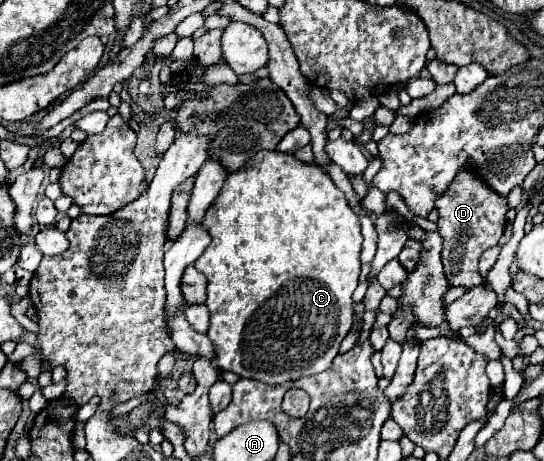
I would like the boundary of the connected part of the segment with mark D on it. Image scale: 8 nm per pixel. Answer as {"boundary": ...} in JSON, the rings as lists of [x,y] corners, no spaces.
{"boundary":[[[463,169],[463,173],[451,183],[451,189],[447,189],[447,193],[435,201],[435,207],[439,211],[437,227],[439,235],[443,237],[443,269],[449,285],[465,289],[481,285],[483,277],[477,271],[477,263],[481,253],[495,247],[505,231],[505,213],[509,209],[507,201],[479,183],[479,177],[475,177],[471,169]]]}

